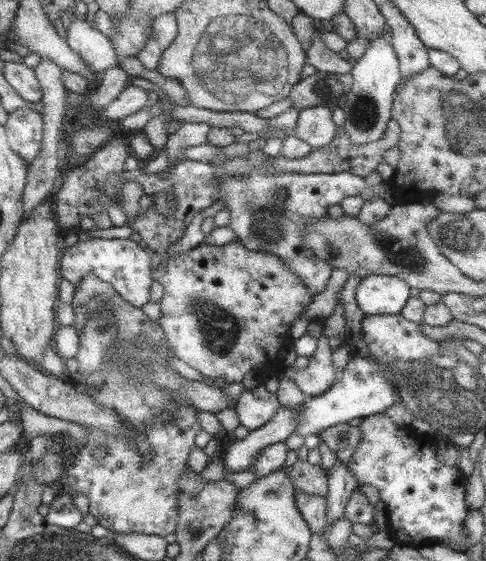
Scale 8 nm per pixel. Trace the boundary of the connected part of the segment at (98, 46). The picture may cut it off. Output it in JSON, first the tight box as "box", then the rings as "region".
{"box":[65,19,117,77],"region":[[[72,19],[66,27],[65,41],[69,49],[76,53],[90,73],[99,77],[106,69],[117,65],[112,44],[100,31],[90,27],[84,19]]]}

